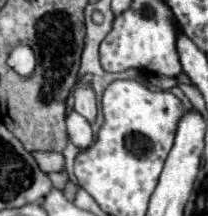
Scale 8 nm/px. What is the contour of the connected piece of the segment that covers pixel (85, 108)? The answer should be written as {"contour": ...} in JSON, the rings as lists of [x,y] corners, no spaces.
{"contour":[[[83,77],[79,85],[75,87],[75,111],[87,117],[91,123],[95,121],[97,115],[97,101],[95,101],[95,91],[91,87],[91,77]]]}

